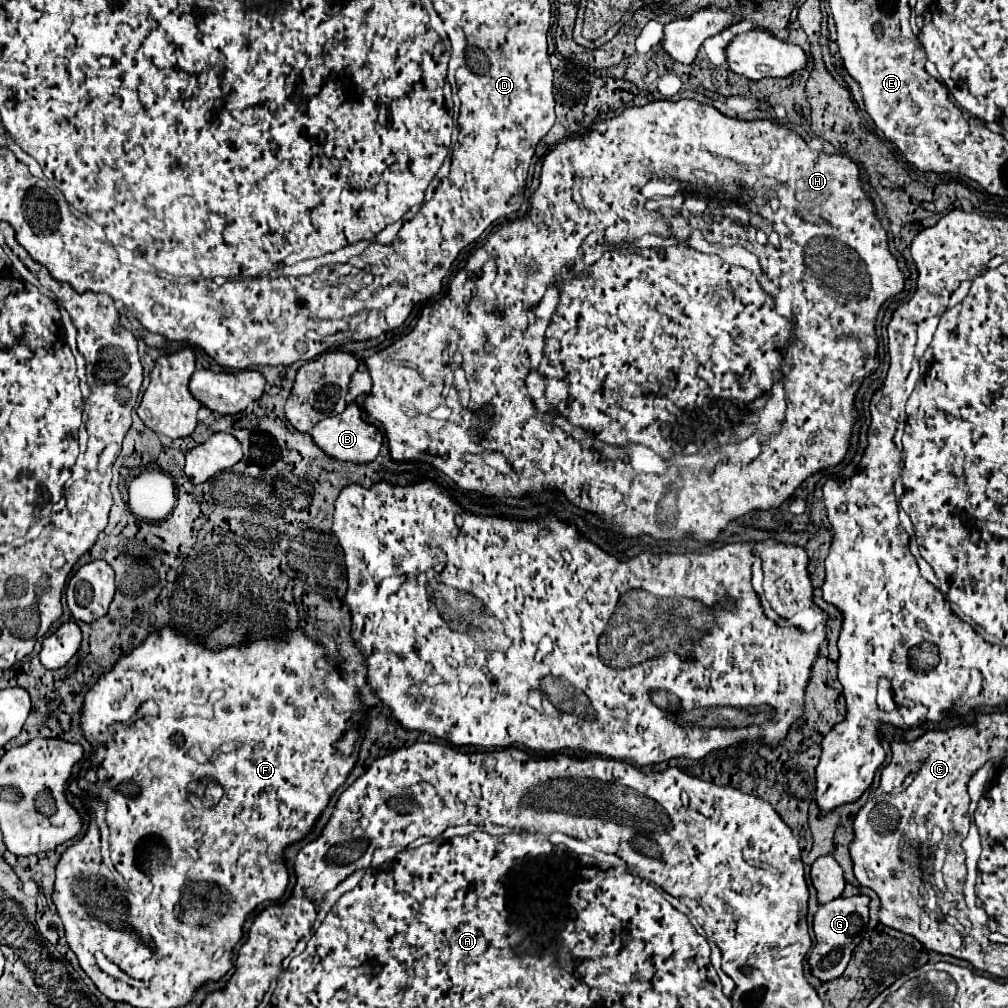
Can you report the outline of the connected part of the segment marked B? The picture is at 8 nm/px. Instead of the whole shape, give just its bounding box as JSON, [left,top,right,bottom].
[311,402,383,462]

